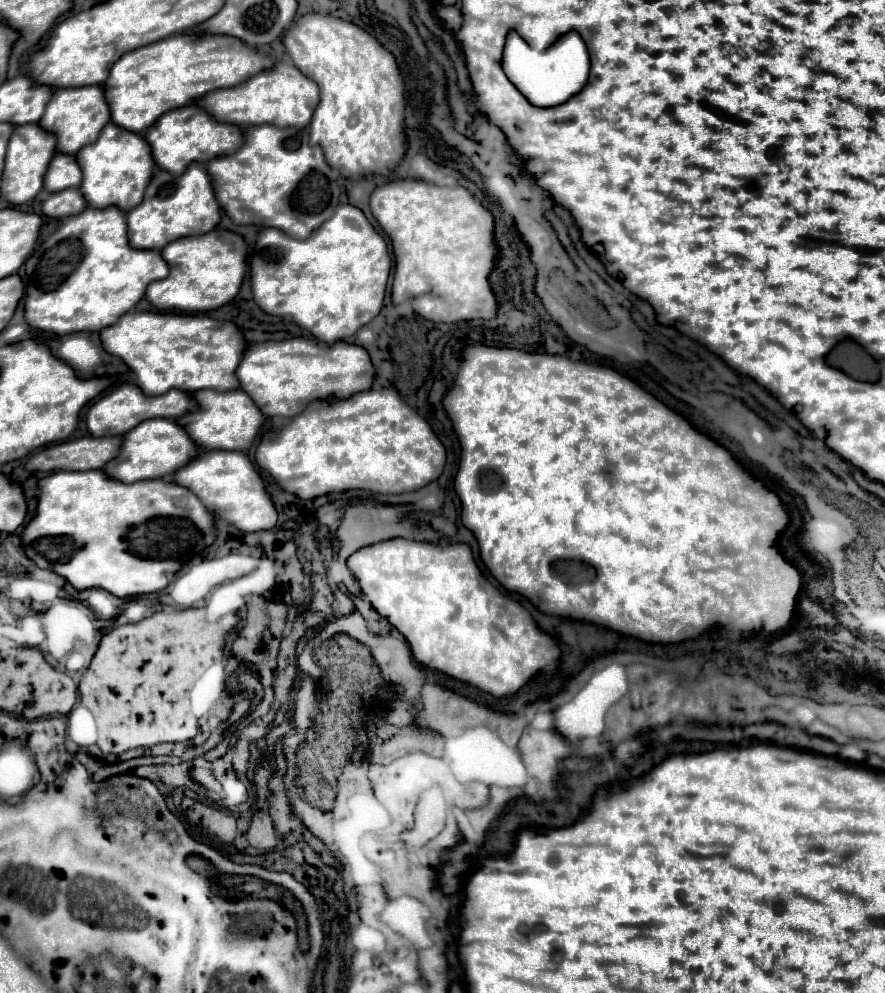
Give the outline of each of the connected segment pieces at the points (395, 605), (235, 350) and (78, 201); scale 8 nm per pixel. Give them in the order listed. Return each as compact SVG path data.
M405 538L387 540L385 544L373 544L361 548L361 552L353 552L353 556L349 556L349 568L357 576L357 582L373 608L407 638L415 660L427 668L467 682L495 698L519 692L541 672L553 678L559 670L561 650L557 640L543 632L525 608L505 606L505 600L509 598L481 574L469 544L439 546Z
M127 312L117 324L101 330L103 348L121 356L137 376L137 386L159 396L173 388L197 392L213 388L219 392L237 390L237 364L247 350L243 332L233 322L219 322L195 314L165 314L165 312Z
M67 188L67 190L55 192L43 202L43 212L45 216L51 216L51 218L75 216L85 208L87 208L87 200L85 196L81 196L79 188Z

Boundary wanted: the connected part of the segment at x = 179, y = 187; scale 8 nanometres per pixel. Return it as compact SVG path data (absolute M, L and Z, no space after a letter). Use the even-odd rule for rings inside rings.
M191 164L181 176L173 176L165 170L157 170L145 192L143 202L127 212L129 242L133 248L161 250L169 240L181 236L203 236L211 232L221 220L221 208L215 200L213 182L205 166Z

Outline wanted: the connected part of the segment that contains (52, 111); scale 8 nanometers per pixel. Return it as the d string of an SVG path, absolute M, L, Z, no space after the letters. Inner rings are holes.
M77 86L77 88L57 88L53 92L53 98L47 104L43 118L39 120L39 126L57 134L59 152L77 154L85 144L89 144L89 140L97 140L97 136L101 134L103 126L109 120L111 120L109 104L105 104L103 86Z

